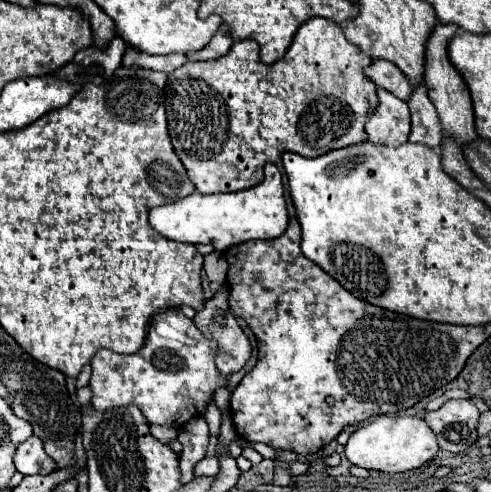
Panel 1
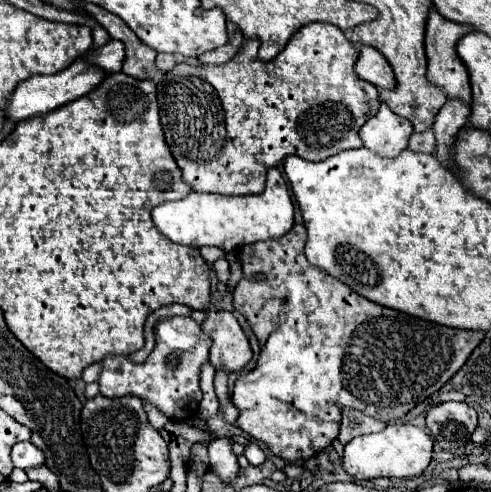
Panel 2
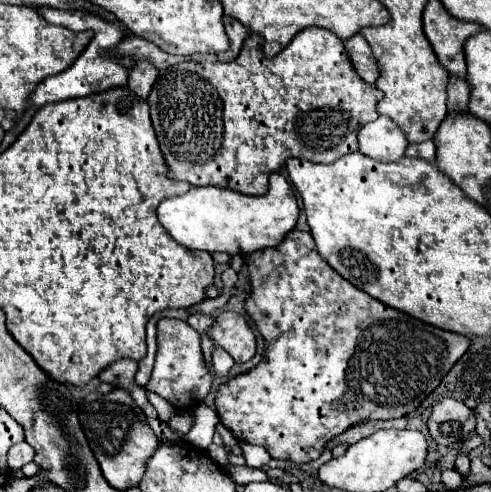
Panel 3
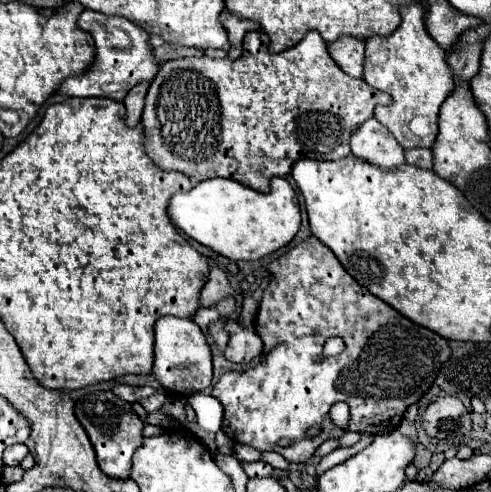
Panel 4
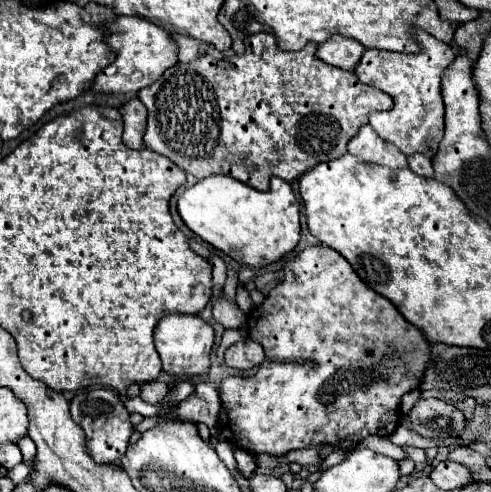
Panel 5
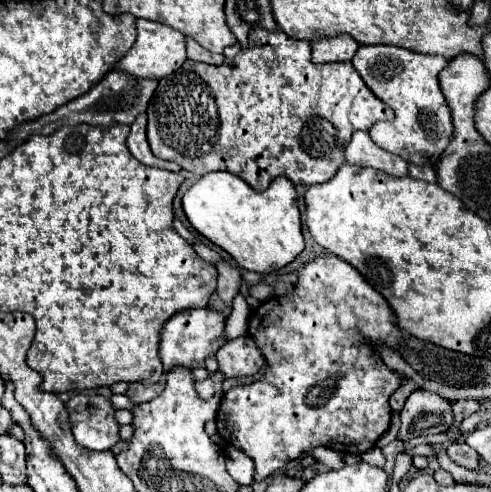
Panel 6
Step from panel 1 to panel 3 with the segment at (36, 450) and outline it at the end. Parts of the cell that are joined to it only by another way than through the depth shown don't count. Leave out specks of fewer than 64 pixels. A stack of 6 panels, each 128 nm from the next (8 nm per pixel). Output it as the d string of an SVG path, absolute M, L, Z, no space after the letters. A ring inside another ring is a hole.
M20 442L20 444L14 444L10 450L8 450L8 466L12 470L20 470L26 462L32 462L34 460L34 448L28 444L28 442Z

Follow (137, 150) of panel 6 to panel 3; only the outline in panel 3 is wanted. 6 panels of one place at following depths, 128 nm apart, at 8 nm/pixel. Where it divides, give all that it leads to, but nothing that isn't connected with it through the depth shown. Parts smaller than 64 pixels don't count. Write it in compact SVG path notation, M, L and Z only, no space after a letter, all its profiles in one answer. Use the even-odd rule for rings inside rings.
M136 62L136 68L130 72L128 78L128 88L138 96L138 98L148 98L152 84L158 76L158 70L150 62Z

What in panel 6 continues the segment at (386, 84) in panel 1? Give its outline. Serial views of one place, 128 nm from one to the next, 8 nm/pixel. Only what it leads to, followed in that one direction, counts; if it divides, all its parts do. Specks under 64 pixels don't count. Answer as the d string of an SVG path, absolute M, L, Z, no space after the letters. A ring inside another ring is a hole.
M340 34L334 38L320 38L320 40L310 42L310 46L312 46L314 64L350 62L358 50L358 42L348 34Z

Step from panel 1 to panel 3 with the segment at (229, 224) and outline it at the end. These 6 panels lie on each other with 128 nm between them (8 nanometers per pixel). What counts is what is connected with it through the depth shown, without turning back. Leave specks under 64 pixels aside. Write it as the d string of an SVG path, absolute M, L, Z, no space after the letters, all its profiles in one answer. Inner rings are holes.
M278 172L270 174L270 190L264 196L248 196L218 186L194 186L186 194L166 198L158 206L158 220L170 236L190 248L206 252L226 252L230 256L248 256L256 250L274 248L296 226L300 208L296 196Z

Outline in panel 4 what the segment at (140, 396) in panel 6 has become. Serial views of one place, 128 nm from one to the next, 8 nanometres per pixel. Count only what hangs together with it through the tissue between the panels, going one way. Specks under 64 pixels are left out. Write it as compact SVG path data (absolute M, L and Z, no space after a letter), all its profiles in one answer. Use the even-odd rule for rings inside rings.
M160 388L160 390L158 390L158 392L154 392L152 396L148 396L148 398L140 400L140 404L144 406L144 410L146 410L146 412L156 412L156 410L164 404L166 396L168 396L168 392L164 392L164 388Z

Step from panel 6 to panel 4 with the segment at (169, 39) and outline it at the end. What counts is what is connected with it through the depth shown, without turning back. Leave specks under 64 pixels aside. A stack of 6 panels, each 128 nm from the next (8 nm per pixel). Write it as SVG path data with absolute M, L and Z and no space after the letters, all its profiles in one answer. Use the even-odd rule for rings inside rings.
M84 10L78 18L78 26L88 30L96 42L96 58L94 64L84 76L72 76L60 84L60 92L68 96L96 96L96 98L112 98L122 102L122 98L144 80L152 80L160 70L160 62L154 58L154 48L150 46L150 34L140 26L132 24L120 16L106 16L96 10Z

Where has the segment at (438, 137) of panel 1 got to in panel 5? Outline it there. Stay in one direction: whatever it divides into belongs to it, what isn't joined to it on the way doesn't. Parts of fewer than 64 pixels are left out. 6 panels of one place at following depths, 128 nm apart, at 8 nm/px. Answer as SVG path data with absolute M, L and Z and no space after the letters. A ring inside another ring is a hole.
M414 154L414 156L408 156L408 168L420 176L426 176L426 178L432 178L432 162L422 156L422 154Z

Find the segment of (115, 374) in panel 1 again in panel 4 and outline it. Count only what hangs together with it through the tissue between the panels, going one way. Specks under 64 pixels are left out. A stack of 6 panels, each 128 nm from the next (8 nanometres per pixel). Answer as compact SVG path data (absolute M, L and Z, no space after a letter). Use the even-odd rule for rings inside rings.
M162 316L156 322L156 346L154 346L154 378L162 384L164 390L180 396L190 396L212 384L212 350L200 330L200 326L190 318Z

